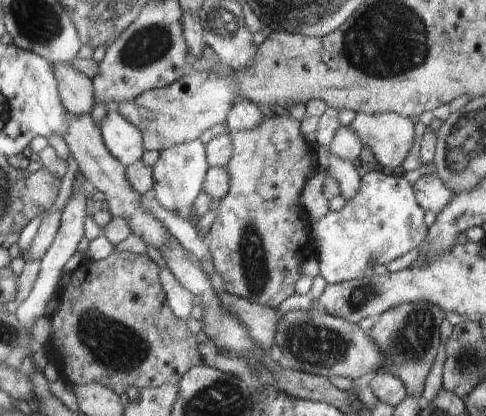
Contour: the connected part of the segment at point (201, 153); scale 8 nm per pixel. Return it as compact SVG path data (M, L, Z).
M200 139L175 144L172 148L163 150L160 153L159 160L152 167L154 184L151 196L157 200L163 209L174 212L197 226L199 220L195 220L195 222L191 220L191 204L204 190L204 183L210 168L207 146Z

